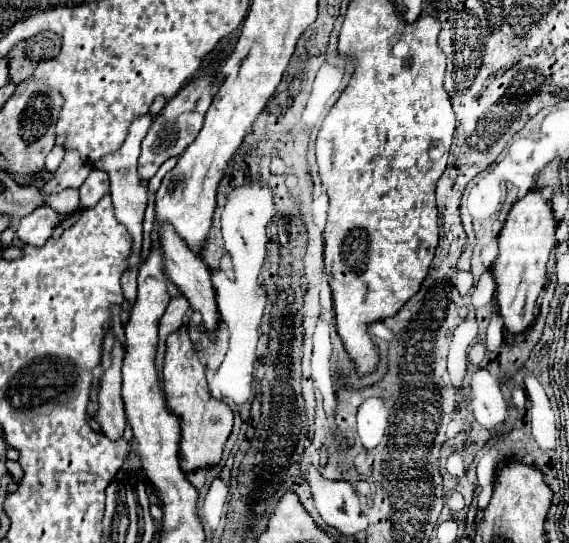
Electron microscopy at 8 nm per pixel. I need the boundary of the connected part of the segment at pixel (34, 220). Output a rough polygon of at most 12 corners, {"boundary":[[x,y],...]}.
{"boundary":[[40,206],[18,222],[24,244],[44,246],[60,218]]}

